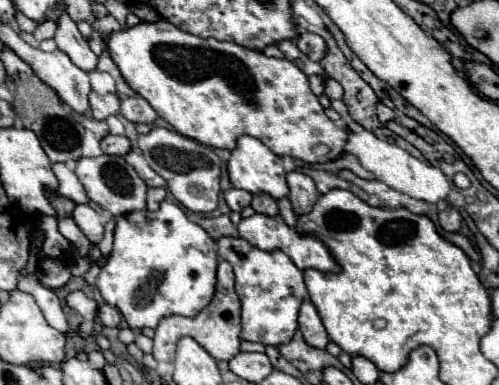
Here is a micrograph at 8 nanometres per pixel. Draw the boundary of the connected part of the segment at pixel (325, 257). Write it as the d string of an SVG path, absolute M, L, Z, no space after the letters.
M253 214L251 218L243 218L237 226L239 236L243 240L247 240L249 244L253 244L255 248L261 248L265 252L271 250L281 250L283 254L289 256L289 260L299 268L299 270L307 270L307 268L315 268L321 272L337 272L339 266L333 260L333 256L329 254L329 250L313 236L303 236L299 234L295 228L289 228L281 216L263 216L263 214Z

